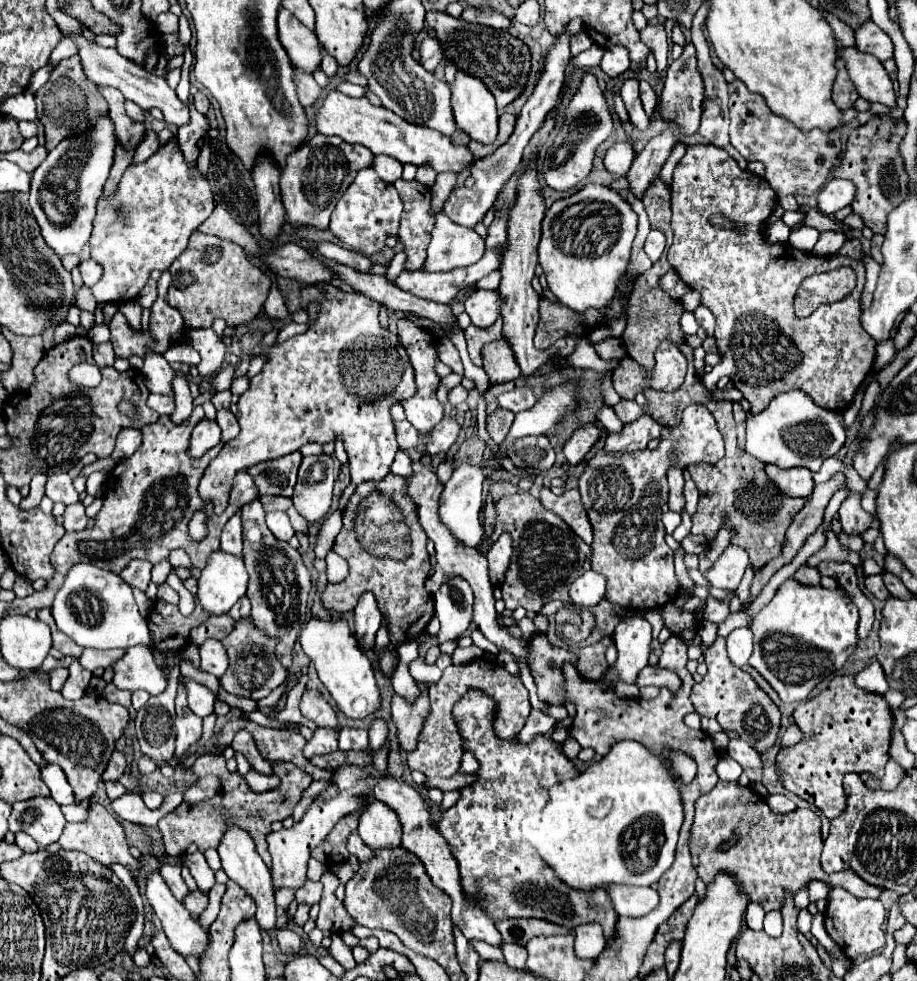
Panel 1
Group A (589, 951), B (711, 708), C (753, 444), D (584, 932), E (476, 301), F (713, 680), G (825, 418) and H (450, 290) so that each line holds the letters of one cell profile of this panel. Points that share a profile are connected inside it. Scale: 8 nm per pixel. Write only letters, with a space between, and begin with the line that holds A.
A D
B F
C G
E
H

